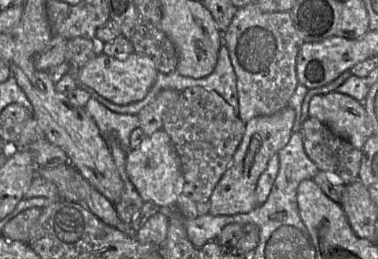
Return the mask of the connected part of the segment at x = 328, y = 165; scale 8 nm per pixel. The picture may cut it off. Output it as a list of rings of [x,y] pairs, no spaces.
[[[308,117],[300,132],[307,156],[319,171],[326,171],[340,179],[344,185],[358,180],[362,150],[336,136],[325,124]]]

